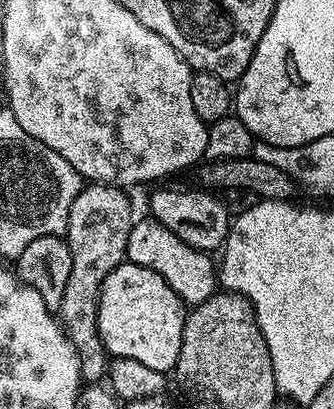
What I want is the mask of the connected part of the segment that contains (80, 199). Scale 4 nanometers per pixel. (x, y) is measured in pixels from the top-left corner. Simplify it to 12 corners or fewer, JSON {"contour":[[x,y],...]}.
{"contour":[[120,186],[71,204],[71,276],[59,321],[82,379],[107,374],[97,327],[103,280],[126,261],[135,213]]}

